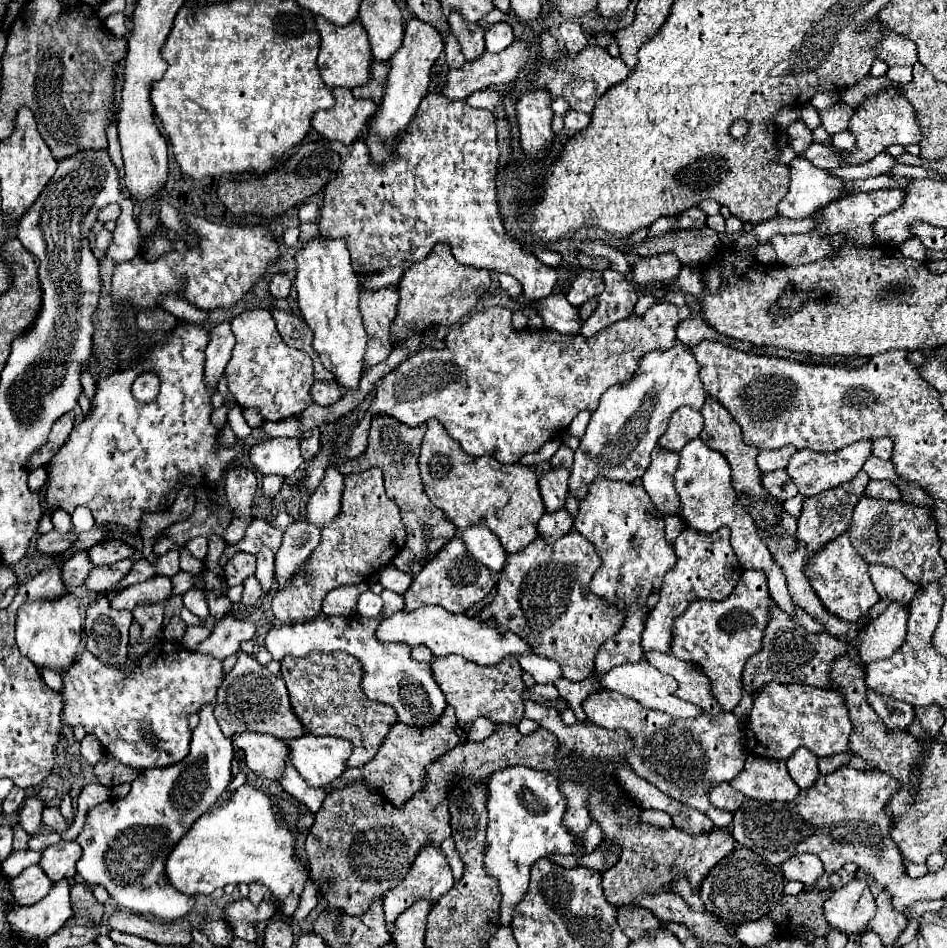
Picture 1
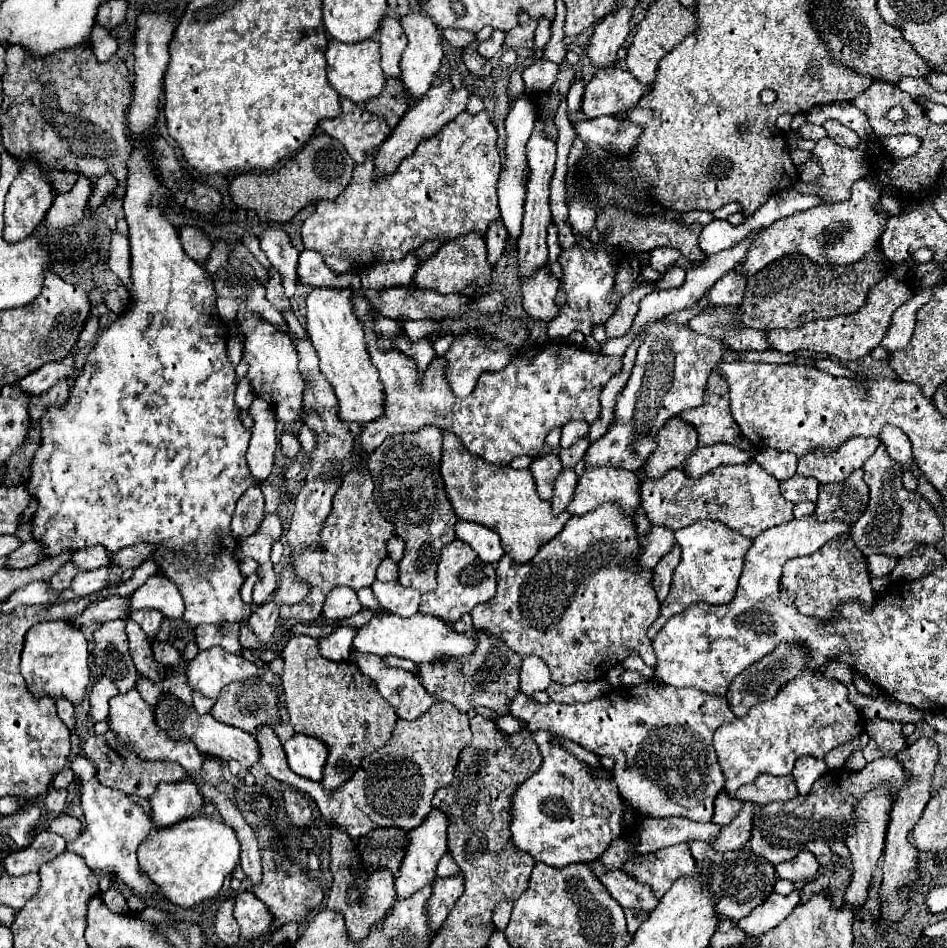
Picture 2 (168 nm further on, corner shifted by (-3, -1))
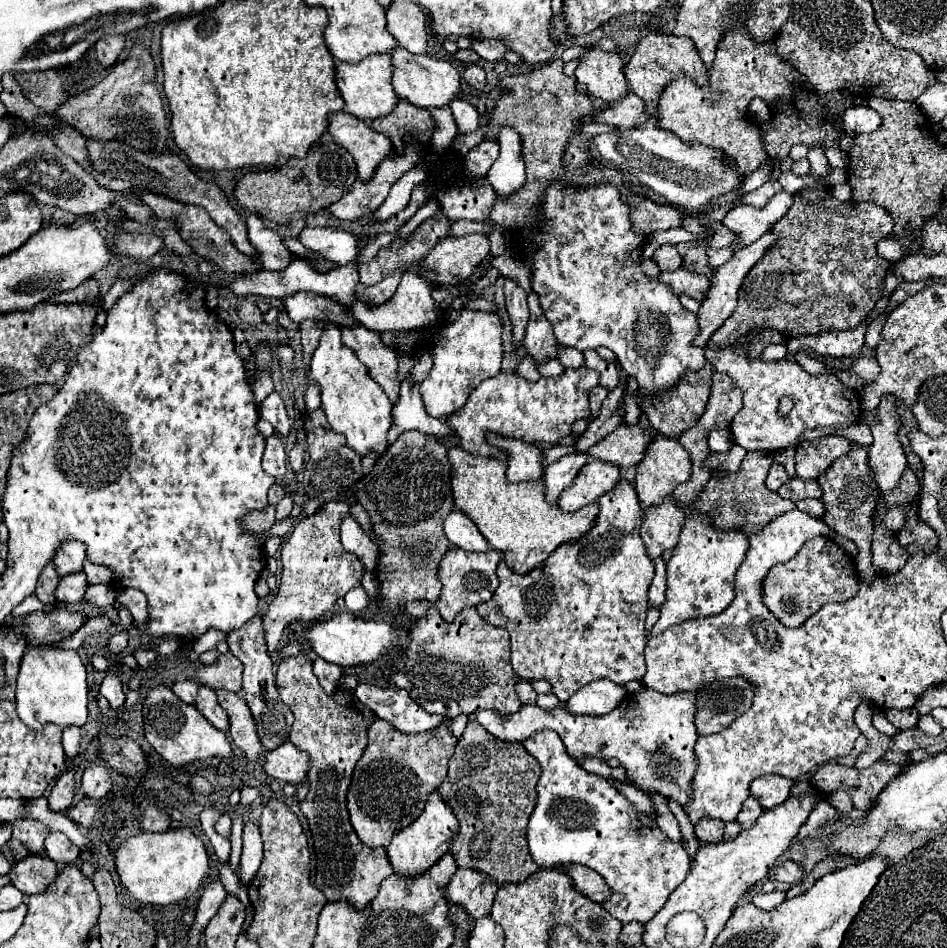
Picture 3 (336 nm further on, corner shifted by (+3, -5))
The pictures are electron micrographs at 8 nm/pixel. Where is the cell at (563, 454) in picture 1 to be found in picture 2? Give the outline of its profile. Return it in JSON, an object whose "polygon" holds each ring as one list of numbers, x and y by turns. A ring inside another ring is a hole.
{"polygon":[[584,436,584,438,580,438,574,446,560,450,562,466,564,466,564,468,574,468,574,466,578,464,578,460,582,460,582,456,586,454,588,446,590,446,590,440,588,440,588,436]]}

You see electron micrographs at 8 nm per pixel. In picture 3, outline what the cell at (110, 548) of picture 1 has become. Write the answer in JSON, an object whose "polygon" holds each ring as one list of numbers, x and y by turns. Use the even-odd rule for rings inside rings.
{"polygon":[[74,540,64,542,54,556,54,564,60,576,82,572,84,560,86,560,86,548,82,542,74,542]]}

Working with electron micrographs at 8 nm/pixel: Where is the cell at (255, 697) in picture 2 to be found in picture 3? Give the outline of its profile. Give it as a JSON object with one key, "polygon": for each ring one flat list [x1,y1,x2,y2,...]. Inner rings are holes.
{"polygon":[[200,686,200,696,196,700,196,708,198,712,218,730,228,732,230,730,230,720,228,714,224,712,224,708,220,706,220,702,216,700,216,692,208,686]]}

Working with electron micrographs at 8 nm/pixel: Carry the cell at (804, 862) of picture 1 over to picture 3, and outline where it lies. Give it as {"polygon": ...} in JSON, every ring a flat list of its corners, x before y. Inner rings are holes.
{"polygon":[[786,860,784,864,780,864,778,868,774,868,772,878,778,882,788,882,788,884,798,884,802,880,802,866,794,860]]}

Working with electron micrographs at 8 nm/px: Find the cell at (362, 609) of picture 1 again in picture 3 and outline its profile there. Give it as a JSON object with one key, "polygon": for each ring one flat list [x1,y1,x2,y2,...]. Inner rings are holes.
{"polygon":[[362,586,352,588,352,590,344,596,344,600,346,600,346,608,348,608,350,612,360,612,360,610,366,608,366,592,364,592]]}

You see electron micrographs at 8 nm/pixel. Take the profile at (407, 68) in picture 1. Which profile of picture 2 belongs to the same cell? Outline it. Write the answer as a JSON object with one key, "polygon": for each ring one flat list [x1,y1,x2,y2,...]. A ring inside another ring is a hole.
{"polygon":[[408,12,406,16,400,18,400,24,402,24,404,34,408,38,408,46,406,46,406,50,402,54,402,62,400,62,402,82,404,82,406,92,410,94,410,98,418,100,430,90,430,86,432,86,432,82,434,82,434,78,438,74,440,60,444,56,444,52,442,52,442,36,440,36,438,26,432,22,432,18,422,14,422,12]]}

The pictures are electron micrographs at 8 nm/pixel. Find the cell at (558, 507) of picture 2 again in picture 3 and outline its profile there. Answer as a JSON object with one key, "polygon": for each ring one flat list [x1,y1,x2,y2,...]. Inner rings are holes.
{"polygon":[[572,454,572,456,564,456,562,460,550,464,544,470,544,492,546,498,550,500,548,504,556,504,560,494,564,492,564,488,568,488,576,474,580,472,580,468,586,464,588,456,586,454]]}

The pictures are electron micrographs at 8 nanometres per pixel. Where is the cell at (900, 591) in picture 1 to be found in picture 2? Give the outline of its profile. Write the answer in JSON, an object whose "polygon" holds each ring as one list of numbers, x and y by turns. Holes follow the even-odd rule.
{"polygon":[[882,554,868,556,868,570,872,576,886,576,892,572,894,566,896,566,896,560,890,556,882,556]]}

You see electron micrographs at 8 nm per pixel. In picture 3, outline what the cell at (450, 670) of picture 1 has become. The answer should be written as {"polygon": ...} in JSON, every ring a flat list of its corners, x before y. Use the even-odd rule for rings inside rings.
{"polygon":[[464,608,454,622,442,620,438,610,428,610,424,618,420,618,410,628,410,646,404,652,390,652,380,660,380,670,384,676,388,676,396,686,410,692,412,700,422,706,430,714,440,716,460,716,460,714,474,714,480,708,492,708,500,714,510,714,520,710,520,700,514,692,514,680,516,674,510,666,510,636,504,628,490,626,486,620,482,620,476,612,476,608]]}

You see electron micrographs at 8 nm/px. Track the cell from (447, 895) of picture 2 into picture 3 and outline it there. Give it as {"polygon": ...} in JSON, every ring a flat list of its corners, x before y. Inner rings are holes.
{"polygon":[[458,868,454,878,448,882,444,896,448,902,460,902,472,918,484,918,490,916,496,890,498,886,494,880,488,880,482,872]]}

